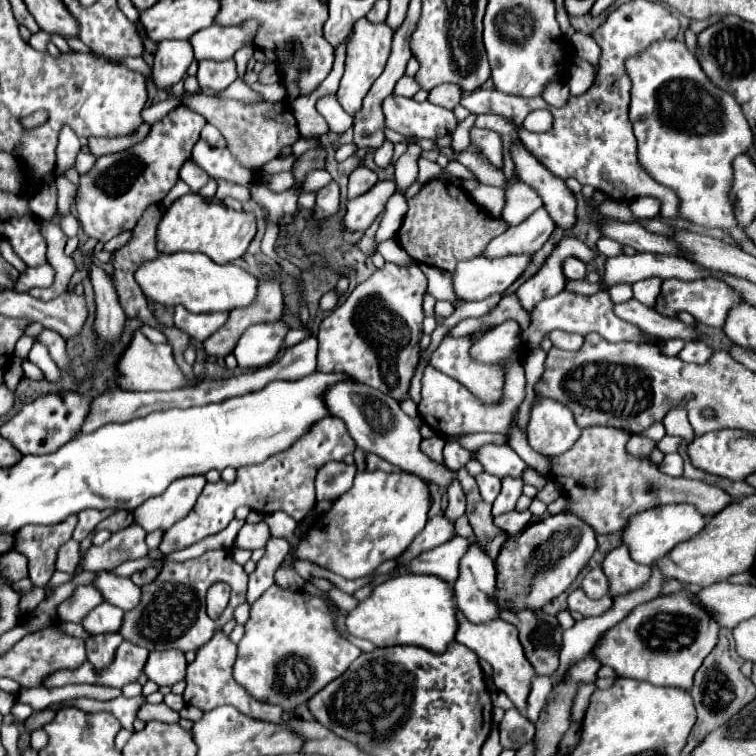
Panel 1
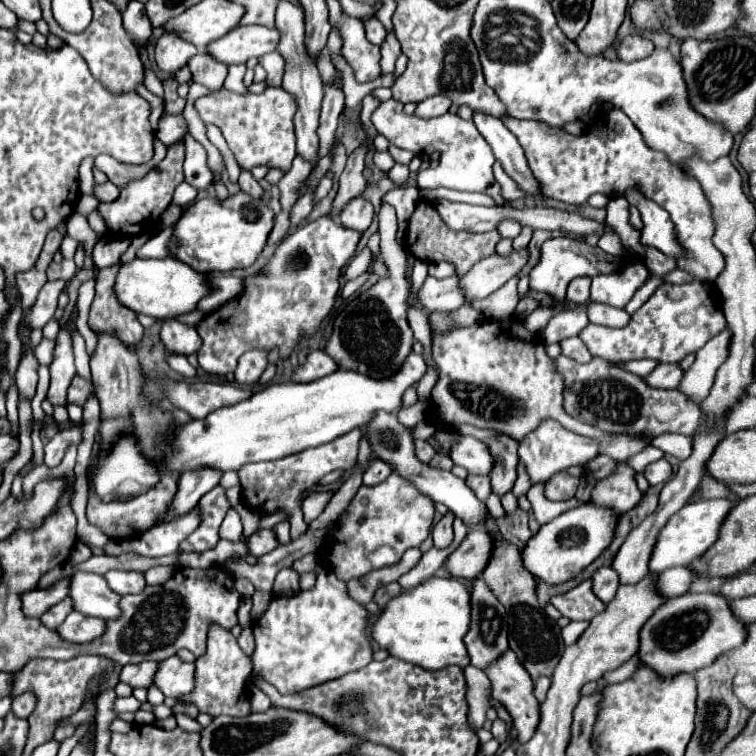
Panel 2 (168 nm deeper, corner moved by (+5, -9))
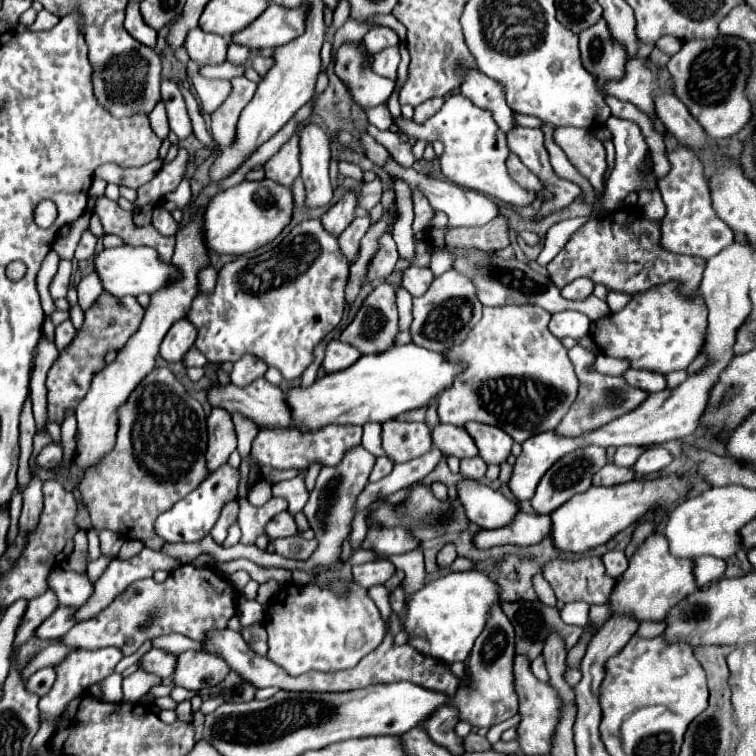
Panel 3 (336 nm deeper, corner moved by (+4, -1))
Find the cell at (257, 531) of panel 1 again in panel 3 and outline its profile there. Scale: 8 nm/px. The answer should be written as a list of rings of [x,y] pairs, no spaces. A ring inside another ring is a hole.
[[[282,512],[278,516],[274,516],[268,524],[266,524],[266,536],[268,538],[282,538],[282,536],[294,536],[296,524],[294,524],[294,516],[290,516],[288,512]]]

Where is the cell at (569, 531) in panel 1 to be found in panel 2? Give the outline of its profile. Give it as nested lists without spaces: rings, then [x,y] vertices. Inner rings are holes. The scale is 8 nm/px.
[[[585,502],[577,508],[569,508],[563,514],[555,516],[529,540],[521,558],[523,566],[537,578],[547,584],[561,584],[575,578],[585,566],[589,566],[613,540],[615,528],[619,524],[619,512],[607,510],[605,506],[595,506]]]

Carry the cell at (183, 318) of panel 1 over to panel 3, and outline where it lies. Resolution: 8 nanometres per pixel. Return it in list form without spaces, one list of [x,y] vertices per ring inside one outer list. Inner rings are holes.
[[[188,318],[174,322],[160,344],[160,356],[168,362],[182,360],[184,354],[190,350],[190,346],[196,342],[196,336],[198,336],[198,332]]]

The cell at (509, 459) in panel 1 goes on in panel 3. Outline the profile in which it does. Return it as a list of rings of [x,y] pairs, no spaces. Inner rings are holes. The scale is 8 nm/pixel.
[[[438,424],[432,434],[432,444],[446,452],[448,456],[456,458],[474,458],[478,456],[478,446],[474,444],[472,436],[466,428],[456,428],[450,424]]]

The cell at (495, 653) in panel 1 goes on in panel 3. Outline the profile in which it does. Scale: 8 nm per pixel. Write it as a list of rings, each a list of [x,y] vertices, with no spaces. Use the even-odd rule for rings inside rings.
[[[514,656],[514,690],[520,700],[520,724],[518,724],[518,742],[524,754],[548,754],[552,748],[552,730],[556,728],[556,714],[560,714],[560,700],[556,698],[556,690],[552,690],[546,682],[540,682],[530,672],[530,660],[526,666],[526,658]]]

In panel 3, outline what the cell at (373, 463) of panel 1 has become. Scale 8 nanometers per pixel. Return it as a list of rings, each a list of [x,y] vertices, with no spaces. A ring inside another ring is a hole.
[[[386,456],[376,458],[376,464],[374,464],[372,474],[370,474],[370,482],[378,482],[378,480],[382,480],[382,478],[392,470],[392,468],[394,468],[394,464],[392,464]]]

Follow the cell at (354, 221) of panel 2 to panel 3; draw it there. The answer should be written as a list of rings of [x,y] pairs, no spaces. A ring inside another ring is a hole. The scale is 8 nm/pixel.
[[[364,216],[364,218],[354,218],[352,224],[340,234],[338,242],[340,242],[340,248],[342,252],[346,254],[346,258],[354,258],[358,254],[358,248],[360,248],[360,238],[366,234],[370,226],[370,218]]]

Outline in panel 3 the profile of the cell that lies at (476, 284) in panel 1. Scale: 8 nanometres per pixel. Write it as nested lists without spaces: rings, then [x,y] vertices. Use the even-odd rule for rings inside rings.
[[[408,266],[402,278],[402,286],[412,294],[412,296],[420,296],[424,294],[424,290],[428,290],[428,286],[432,284],[434,274],[430,268],[420,268],[420,266]]]

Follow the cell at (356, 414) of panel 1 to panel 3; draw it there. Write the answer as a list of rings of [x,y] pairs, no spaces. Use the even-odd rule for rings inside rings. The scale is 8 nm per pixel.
[[[460,480],[456,484],[456,490],[468,520],[480,528],[500,528],[508,524],[518,512],[518,506],[514,502],[506,500],[500,492],[476,480]]]

